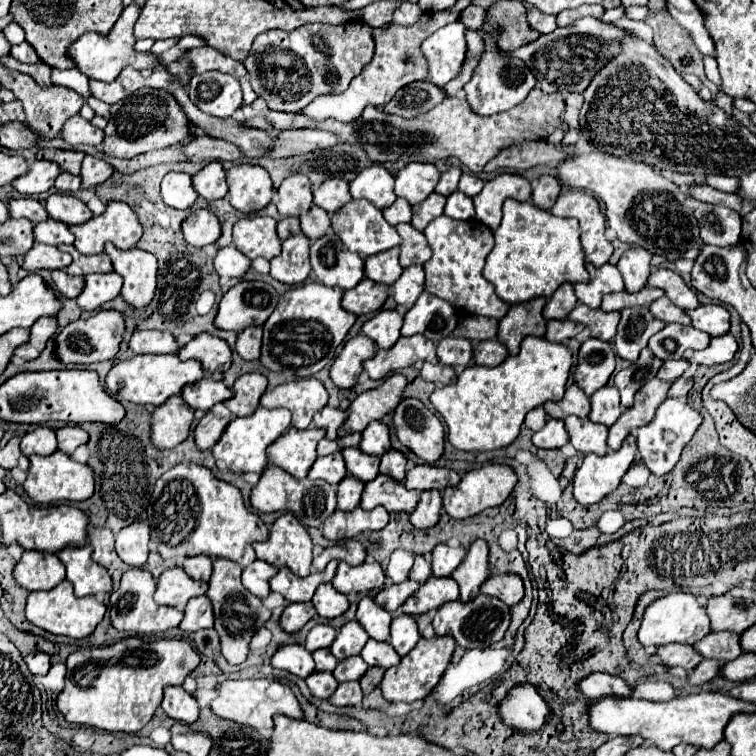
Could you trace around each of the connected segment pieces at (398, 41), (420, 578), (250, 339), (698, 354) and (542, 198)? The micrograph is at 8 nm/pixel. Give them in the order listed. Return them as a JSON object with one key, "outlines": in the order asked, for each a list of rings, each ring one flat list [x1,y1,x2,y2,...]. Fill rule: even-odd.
{"outlines":[[[425,12,421,20,413,26,402,26,391,23,386,30,373,29,373,40,375,40,375,56,371,64,349,84,349,88,337,96,317,96,307,108,303,108,299,114,305,114,313,122,323,122,327,118,333,118,337,122,353,122,357,116,361,116,365,106,385,106,399,88,405,84,425,80,427,78,427,64,425,56,421,52,421,44,427,36,439,28,460,19,460,12]],[[415,556,415,564,413,564,413,568,411,568,409,578,415,580,415,582,419,582,419,584,423,584,423,582,427,582,429,576,431,576,431,568,429,568,429,564,425,562,425,558,423,558,423,556]],[[249,326,239,334,235,350,243,360,257,360,261,356,261,332,261,326]],[[731,334,711,338,711,344,705,350,695,350,691,352,691,358,685,358,689,362,695,362,699,366,715,366,715,364,725,364,735,358,737,352,737,340]],[[545,174,545,176,539,178,539,184,533,188,531,200,533,200,535,206,539,206,539,208,543,208,543,210,549,210,549,208,555,204,559,192,561,192,559,180,557,180,555,176]]]}

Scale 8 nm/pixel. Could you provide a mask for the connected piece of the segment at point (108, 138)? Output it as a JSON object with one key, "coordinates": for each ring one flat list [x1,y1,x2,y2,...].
{"coordinates":[[141,88,133,96,127,96,125,100,113,104,111,120,107,122,107,128,103,132,105,138,101,144,101,152,105,152,107,156,111,156,113,152,115,158,129,160,143,152,161,150,185,142,187,136,191,136,191,126,183,110,179,108,177,100,169,92,155,90,155,88]]}

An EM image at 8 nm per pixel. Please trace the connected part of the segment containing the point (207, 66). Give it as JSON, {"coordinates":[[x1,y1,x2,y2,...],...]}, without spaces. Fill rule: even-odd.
{"coordinates":[[193,48,189,52,183,54,183,58,189,58,193,60,193,70,195,74,201,74,201,72,207,72,207,70,217,70,217,72,227,72,227,74,233,74,237,78,243,78,247,74,245,66,229,56,221,56,221,52,213,50,213,48]]}

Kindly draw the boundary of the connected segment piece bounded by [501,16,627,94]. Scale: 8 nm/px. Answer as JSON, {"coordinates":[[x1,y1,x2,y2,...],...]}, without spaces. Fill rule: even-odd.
{"coordinates":[[585,16,575,20,571,26,565,28,557,28,551,34,539,36,537,40,517,48,517,52,503,52,503,56,515,56,521,58,527,68,531,68,531,72,537,76,539,88,543,92,555,92,559,90,567,90,567,92,583,92,589,84,589,80,595,76,595,72,599,68,605,66,607,60,611,60,613,56,619,54,619,38,627,36,627,32,605,24,597,18]]}

